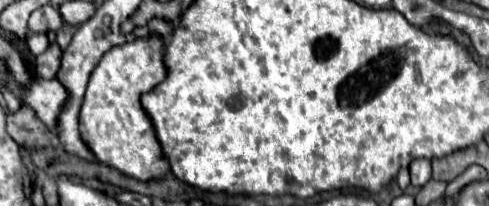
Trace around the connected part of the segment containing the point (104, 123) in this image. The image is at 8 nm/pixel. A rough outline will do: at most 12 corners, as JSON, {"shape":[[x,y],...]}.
{"shape":[[160,35],[106,51],[80,133],[140,181],[170,171],[140,95],[166,79]]}

